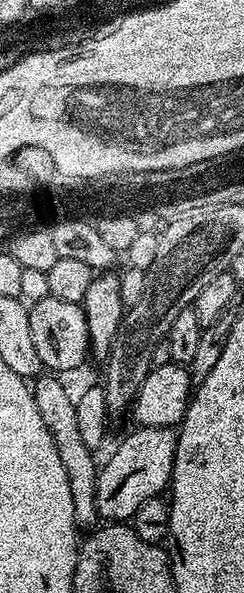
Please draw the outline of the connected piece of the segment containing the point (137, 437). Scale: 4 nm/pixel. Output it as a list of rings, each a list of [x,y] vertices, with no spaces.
[[[137,427],[112,453],[108,461],[99,465],[96,473],[96,515],[104,522],[128,522],[150,498],[160,496],[171,485],[174,454],[176,453],[176,432],[172,428],[142,428]]]

